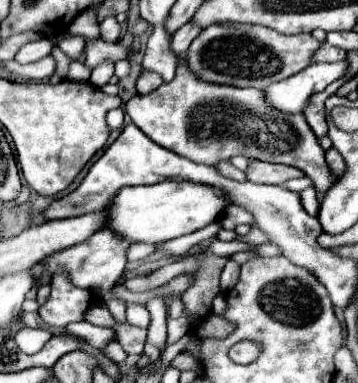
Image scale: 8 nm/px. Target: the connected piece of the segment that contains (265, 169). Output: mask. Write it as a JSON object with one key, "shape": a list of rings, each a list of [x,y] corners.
{"shape":[[[253,160],[247,168],[247,178],[257,184],[285,184],[291,178],[305,176],[299,168],[285,164],[269,164],[261,160]]]}

